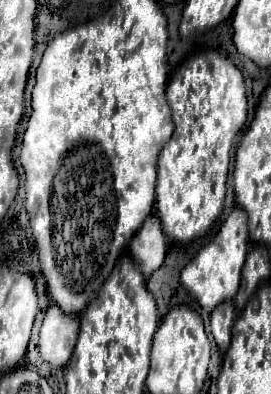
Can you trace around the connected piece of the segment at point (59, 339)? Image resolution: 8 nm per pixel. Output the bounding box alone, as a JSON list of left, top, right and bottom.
[39,303,79,367]

